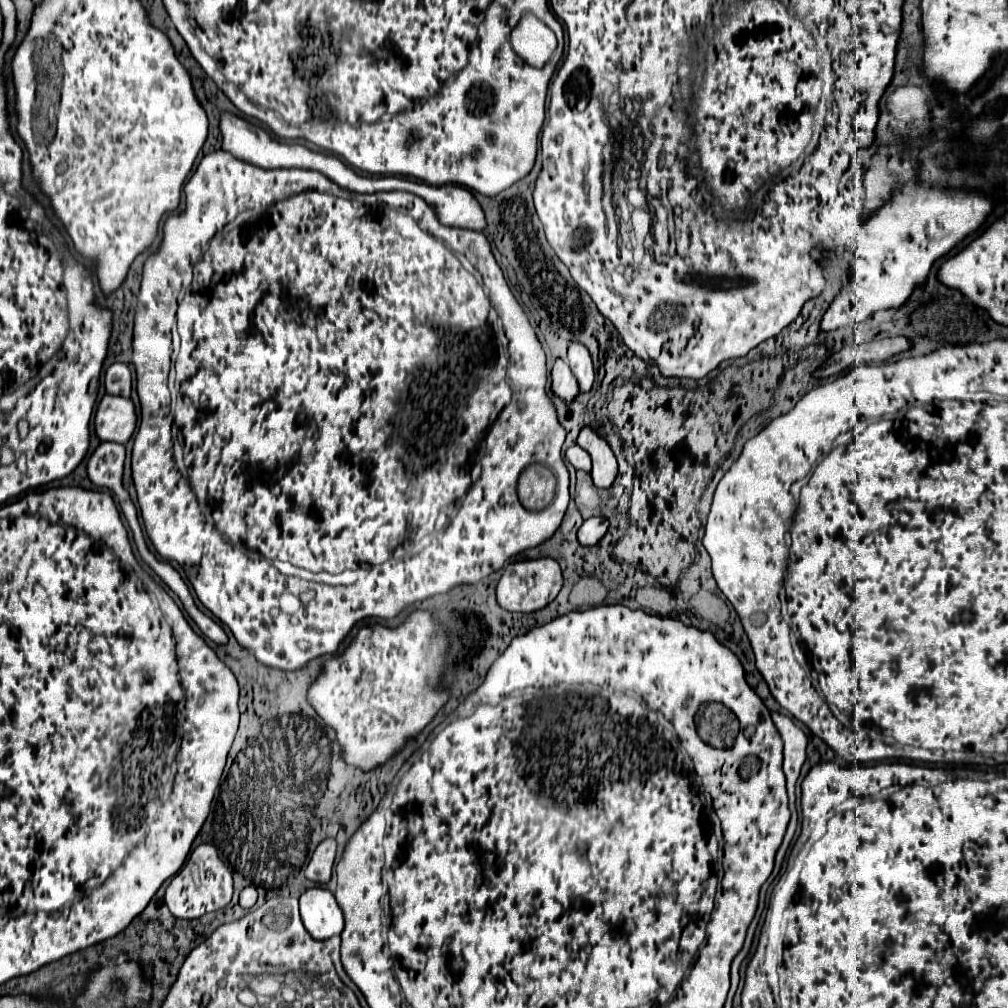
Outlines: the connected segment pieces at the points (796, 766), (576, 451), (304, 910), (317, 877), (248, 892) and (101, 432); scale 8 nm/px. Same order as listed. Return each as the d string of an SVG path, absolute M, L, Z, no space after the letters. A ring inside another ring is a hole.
M773 713L773 723L785 741L785 761L783 761L783 773L787 777L787 793L789 803L795 803L795 783L801 771L801 765L805 763L805 747L807 737L805 733L787 717L781 713Z
M573 445L573 447L569 447L567 451L565 451L565 457L567 457L567 461L575 467L575 469L581 469L581 471L591 471L591 457L589 457L589 453L585 451L585 449L581 449L579 445Z
M311 887L299 897L301 919L313 939L329 939L343 931L343 913L331 891Z
M325 839L319 843L319 847L315 849L307 869L305 869L305 877L313 883L329 883L331 879L331 871L333 871L333 863L335 863L335 851L337 851L337 843L335 839Z
M245 887L239 895L239 905L243 909L251 909L255 905L255 901L257 901L257 891L253 887Z
M105 395L95 411L95 435L101 441L127 443L137 427L137 415L131 399Z

